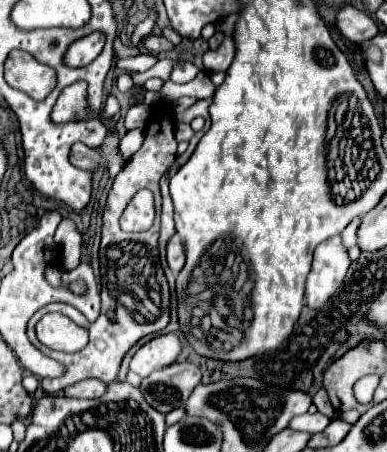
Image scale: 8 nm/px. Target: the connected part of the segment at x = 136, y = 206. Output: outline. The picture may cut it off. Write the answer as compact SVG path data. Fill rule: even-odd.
M141 189L125 208L120 227L125 232L142 232L152 226L155 218L153 193L148 189Z

